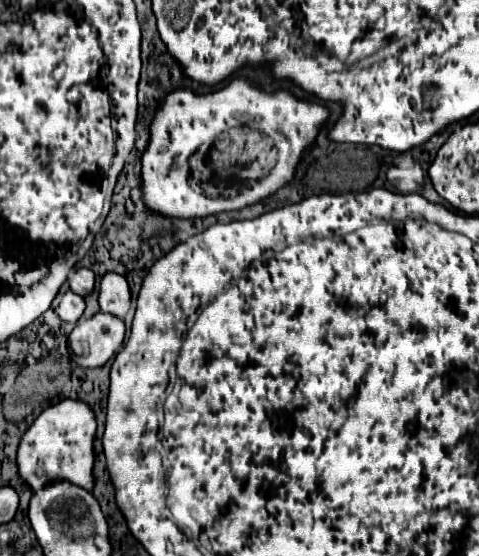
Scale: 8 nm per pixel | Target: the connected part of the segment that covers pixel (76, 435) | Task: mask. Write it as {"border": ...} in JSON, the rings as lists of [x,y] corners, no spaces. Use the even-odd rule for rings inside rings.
{"border":[[[67,398],[45,408],[21,438],[21,444],[17,450],[19,474],[33,490],[41,490],[45,482],[55,478],[63,478],[75,486],[91,490],[95,428],[97,428],[95,416],[91,408],[83,402]]]}

